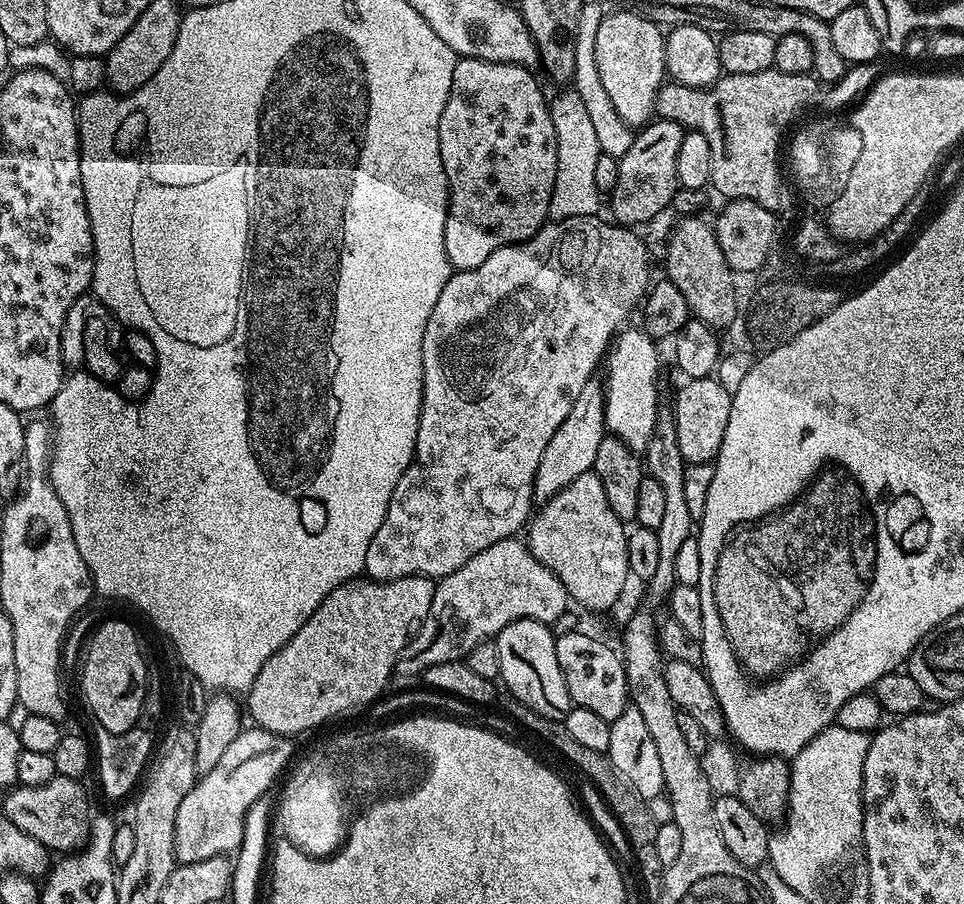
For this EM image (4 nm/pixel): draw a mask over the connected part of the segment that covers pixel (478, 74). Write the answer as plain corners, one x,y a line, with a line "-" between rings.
469,56
457,59
450,94
438,122
438,146
448,179
446,258
457,272
474,270
507,244
530,239
549,219
551,191
558,170
558,146
549,97
523,64
490,62

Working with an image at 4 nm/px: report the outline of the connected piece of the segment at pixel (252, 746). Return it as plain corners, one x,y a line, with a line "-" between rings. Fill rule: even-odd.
255,726
241,729
238,737
230,742
229,749
222,754
221,760
214,766
214,769
203,773
197,779
195,786
191,788
185,798
182,798
182,803
178,806
175,818
177,863
189,864
190,862
206,861
212,857
236,852
242,842
244,822
250,806
269,791
268,788
281,774
294,752
293,744
295,743
289,737
283,736
279,732

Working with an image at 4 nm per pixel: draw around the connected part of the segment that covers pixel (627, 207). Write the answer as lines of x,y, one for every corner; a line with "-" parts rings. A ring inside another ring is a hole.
653,119
633,135
630,150
619,157
618,182
610,194
611,219
620,226
648,224
678,193
678,149
682,147
685,129
673,120

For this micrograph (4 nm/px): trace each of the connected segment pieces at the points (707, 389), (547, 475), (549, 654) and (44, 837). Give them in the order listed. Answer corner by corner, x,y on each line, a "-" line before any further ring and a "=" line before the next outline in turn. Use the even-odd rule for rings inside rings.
703,376
697,380
685,379
684,385
676,392
676,433
678,450
685,465
713,463
722,450
722,438
726,438
726,422
730,422
732,392
722,381
712,376
=
593,378
586,382
586,386
582,386
582,394
578,394
574,406
570,406
570,414
566,414
562,426
558,426
558,430
554,430
554,435
550,437
546,451
542,454
542,462
538,462
533,497
540,502
554,498
554,494
566,490
566,486
570,486
574,478
582,478
582,474
591,472
594,457
598,455
598,446
602,446
605,435
604,382
603,379
=
518,620
510,622
498,633
494,643
498,650
500,680
505,684
504,688
538,714
563,721
574,705
566,690
566,678
562,678
562,670
558,666
553,629
540,621
=
58,775
42,786
13,786
3,793
2,810
18,830
42,842
44,848
56,854
71,854
83,848
92,834
94,813
88,809
84,786
81,781

